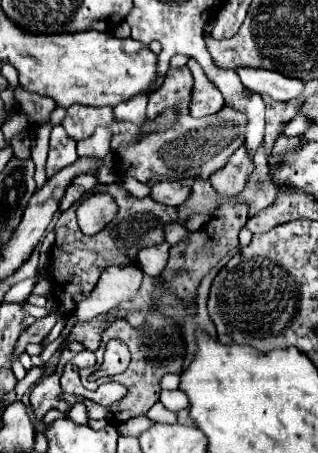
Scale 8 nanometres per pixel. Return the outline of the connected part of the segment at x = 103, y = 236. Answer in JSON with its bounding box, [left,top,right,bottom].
[50,185,178,299]

